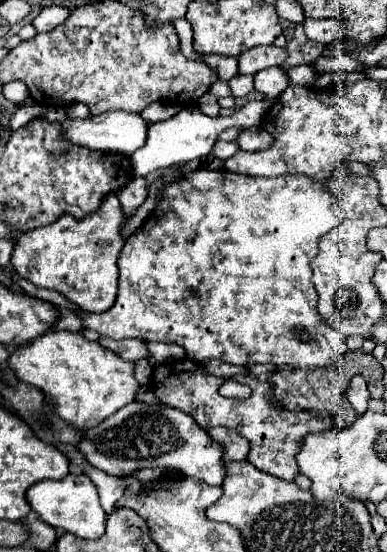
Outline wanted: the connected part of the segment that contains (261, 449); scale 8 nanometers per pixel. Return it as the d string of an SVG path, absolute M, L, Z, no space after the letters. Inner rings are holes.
M185 360L185 366L177 366L177 362L165 362L155 370L153 386L159 402L171 408L179 408L187 414L191 414L197 424L203 430L223 426L227 430L235 430L241 436L245 436L251 444L249 462L259 468L261 472L267 472L271 476L279 476L283 480L295 480L299 474L295 454L299 450L299 440L307 432L319 432L329 430L333 426L333 416L327 412L317 410L303 410L303 412L287 412L281 408L279 402L273 398L273 390L269 382L263 382L255 376L235 376L237 382L247 384L251 388L251 396L245 400L239 398L225 398L219 394L219 388L223 384L223 378L211 376L201 364L193 360Z

